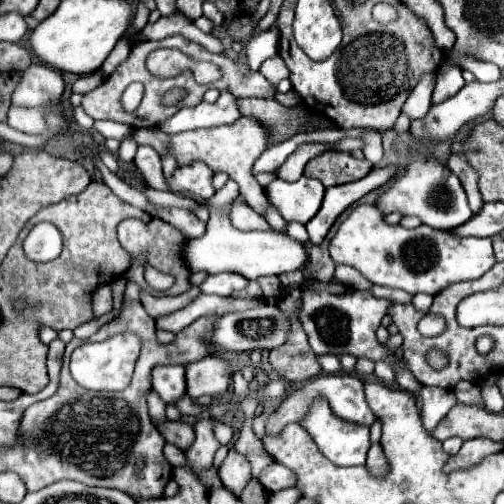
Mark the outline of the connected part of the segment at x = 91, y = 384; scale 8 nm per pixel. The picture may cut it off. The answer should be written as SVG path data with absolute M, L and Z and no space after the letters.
M130 332L112 336L104 342L85 343L71 354L69 364L71 375L80 386L90 390L124 390L130 384L138 352L140 338Z

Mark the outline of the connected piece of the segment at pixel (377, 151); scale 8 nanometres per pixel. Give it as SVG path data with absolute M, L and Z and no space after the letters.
M372 132L372 134L366 134L362 140L366 142L366 146L364 146L364 156L366 156L366 160L376 166L376 164L382 160L381 135L377 132Z

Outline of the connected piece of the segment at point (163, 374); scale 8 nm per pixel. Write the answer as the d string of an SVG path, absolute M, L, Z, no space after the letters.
M156 366L152 370L152 388L166 404L176 404L186 394L186 376L182 366Z

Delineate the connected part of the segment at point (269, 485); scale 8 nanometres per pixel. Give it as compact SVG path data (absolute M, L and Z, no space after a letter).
M274 462L260 474L260 482L266 490L278 492L278 490L284 490L284 488L292 488L294 482L296 482L296 476L286 466Z

